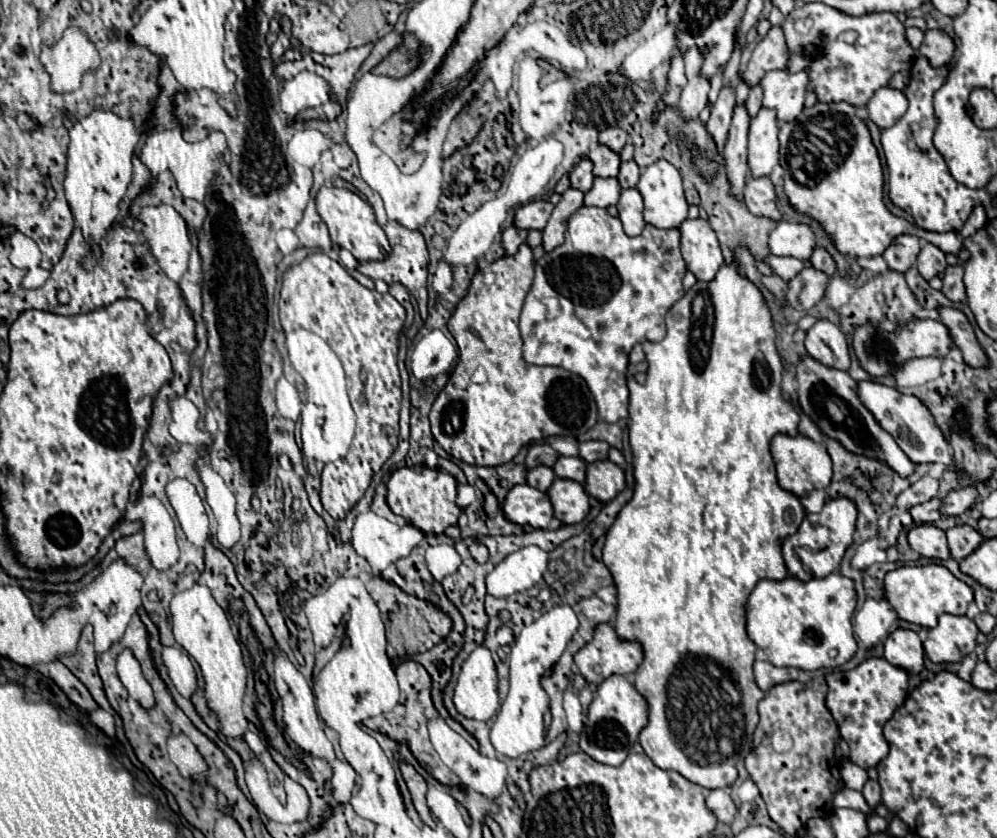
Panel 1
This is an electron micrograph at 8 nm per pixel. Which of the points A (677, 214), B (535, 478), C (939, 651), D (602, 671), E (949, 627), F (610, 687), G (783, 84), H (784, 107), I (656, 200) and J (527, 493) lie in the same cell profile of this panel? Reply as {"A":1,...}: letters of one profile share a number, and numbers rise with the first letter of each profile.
{"A":1,"B":2,"C":3,"D":4,"E":3,"F":5,"G":6,"H":6,"I":1,"J":7}

